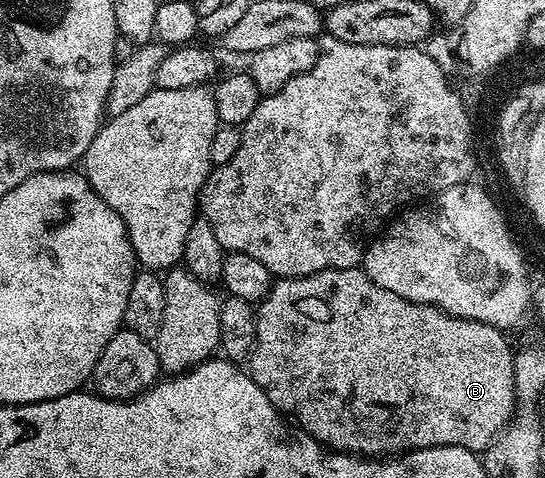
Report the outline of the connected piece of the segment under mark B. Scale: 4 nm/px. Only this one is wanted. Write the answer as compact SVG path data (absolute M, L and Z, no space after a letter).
M358 267L321 271L299 279L279 278L257 304L254 313L254 344L248 356L248 374L252 381L256 381L256 385L260 385L260 389L264 389L268 401L272 401L277 411L281 411L287 420L293 421L306 434L332 451L359 457L397 457L407 451L419 451L425 447L463 447L475 453L485 453L516 414L514 351L502 335L505 334L501 327L462 319L438 307L405 300L404 297L381 288Z

